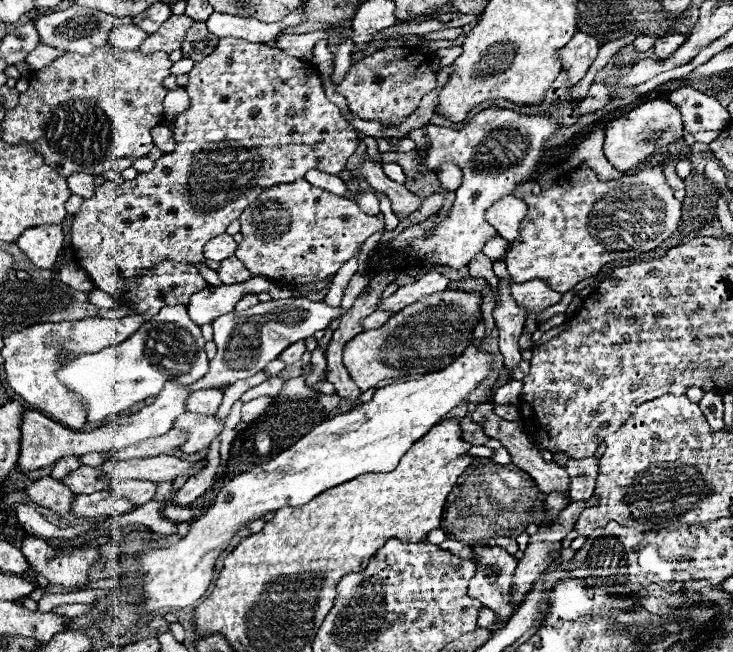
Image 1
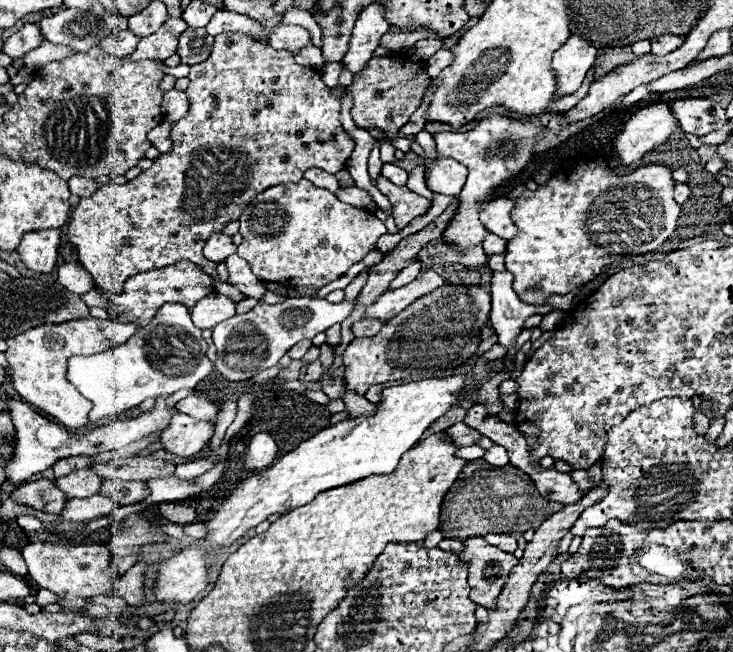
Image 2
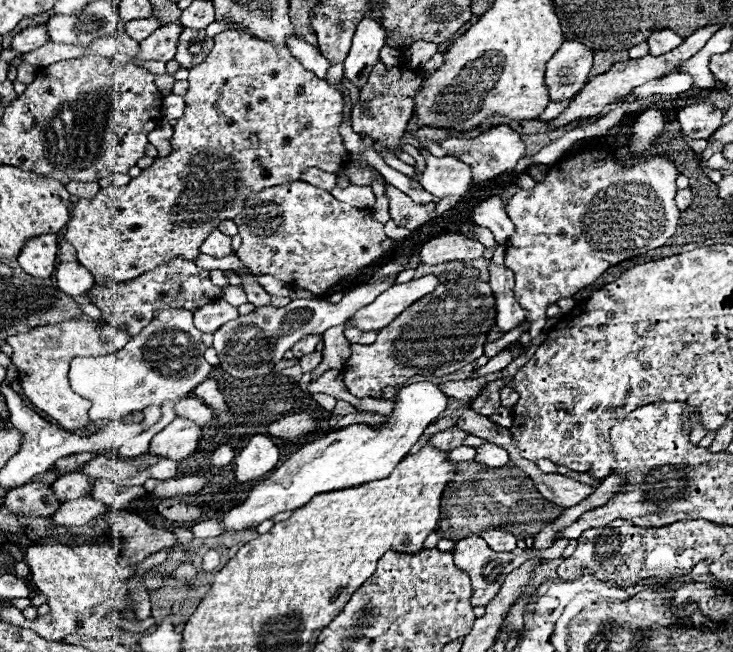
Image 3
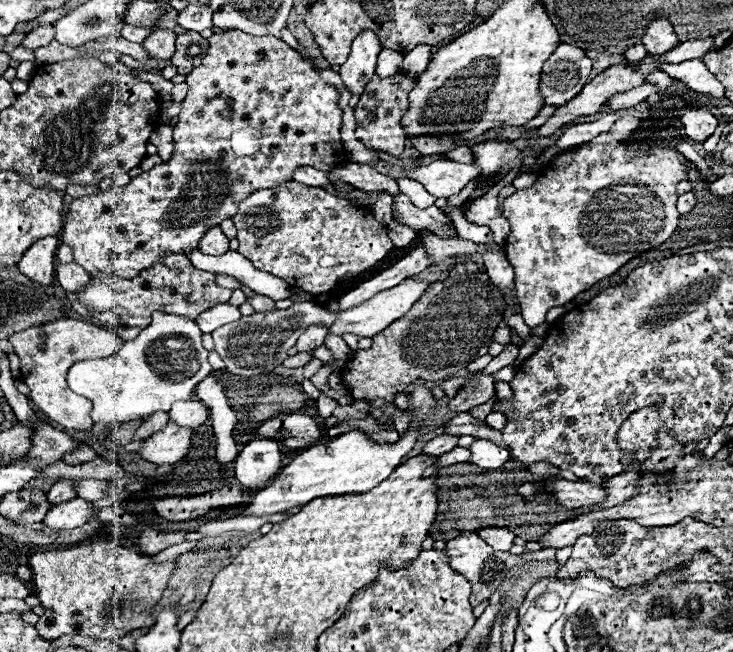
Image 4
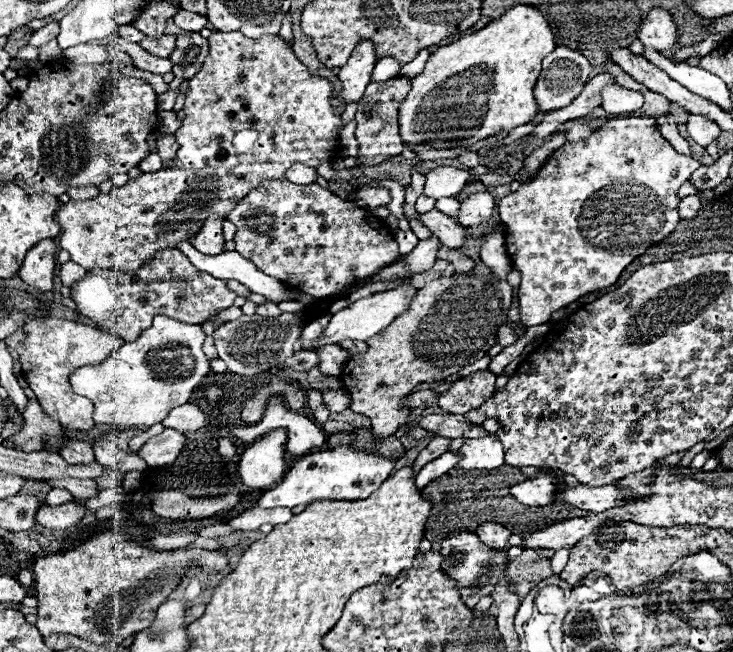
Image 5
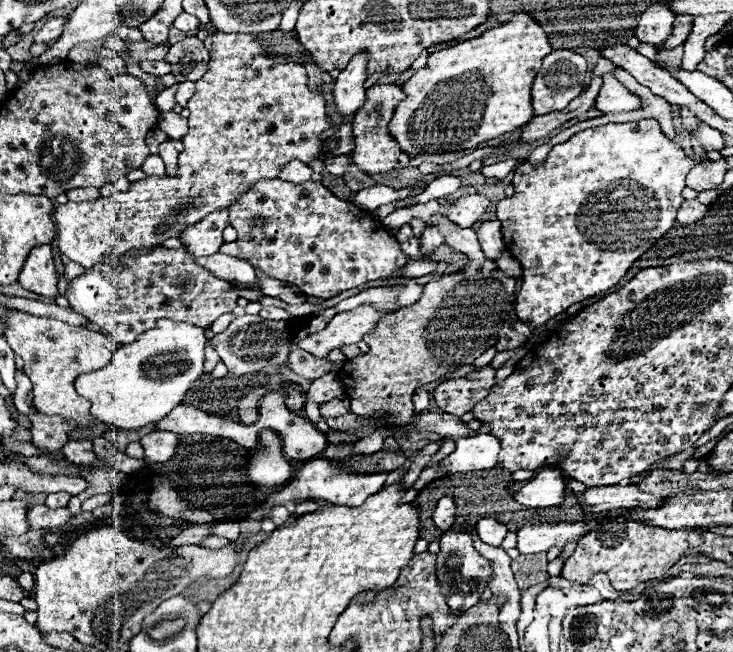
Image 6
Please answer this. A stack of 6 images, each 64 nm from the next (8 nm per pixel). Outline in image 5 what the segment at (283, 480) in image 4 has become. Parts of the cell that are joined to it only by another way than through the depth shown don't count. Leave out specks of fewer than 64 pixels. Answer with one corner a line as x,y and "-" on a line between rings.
338,448
338,450
322,450
322,452
312,452
302,456
284,476
284,480
272,488
266,490
264,496
258,500
260,508
294,508
298,504
312,504
316,500
360,500
360,498
368,498
376,488
380,488
380,484
390,476
394,468
394,462
380,458
376,454
364,452
364,450
352,450
352,448

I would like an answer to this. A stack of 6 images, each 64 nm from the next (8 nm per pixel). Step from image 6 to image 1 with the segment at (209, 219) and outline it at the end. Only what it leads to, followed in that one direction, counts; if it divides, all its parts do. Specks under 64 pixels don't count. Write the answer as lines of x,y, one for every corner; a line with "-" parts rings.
220,234
216,238
212,238
206,246
204,246
204,256
208,260
216,260
216,262
222,262
226,258
230,258
234,252
236,252
236,242
230,234

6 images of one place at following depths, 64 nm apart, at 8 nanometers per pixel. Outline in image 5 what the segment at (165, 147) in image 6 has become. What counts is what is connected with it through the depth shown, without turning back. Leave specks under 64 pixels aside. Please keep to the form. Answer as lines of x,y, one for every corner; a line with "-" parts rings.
162,134
160,140
156,140
156,150
158,150
158,156
164,162
164,168
170,168
172,166
172,160
176,158
176,152
178,152
176,138
174,136
168,136
168,134

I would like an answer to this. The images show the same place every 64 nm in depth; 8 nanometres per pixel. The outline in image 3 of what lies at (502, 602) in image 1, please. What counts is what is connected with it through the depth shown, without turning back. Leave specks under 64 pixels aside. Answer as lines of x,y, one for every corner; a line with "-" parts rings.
468,536
468,538
464,538
464,540
454,542
452,554
454,554
454,564
456,564
456,568
460,568
462,572
466,572
466,574
470,576
470,580
472,580
474,592
472,592
470,602
472,602
474,606
486,606
486,604
498,594
498,590
500,590
504,578
506,578
514,568
518,568
520,564
524,564
524,562
528,562
528,560
532,560
532,558
556,560
556,558
560,558
560,554
562,554
562,550
566,548
566,544
568,544
568,540
558,540
558,542
554,542
552,548
546,548
544,552
530,552
530,550
524,550
522,556
516,556
516,554
512,554
512,552
494,552
480,536

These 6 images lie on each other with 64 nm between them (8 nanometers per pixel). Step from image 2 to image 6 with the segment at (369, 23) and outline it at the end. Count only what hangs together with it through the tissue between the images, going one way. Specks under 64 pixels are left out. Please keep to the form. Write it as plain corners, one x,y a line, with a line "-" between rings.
356,54
352,62
340,72
334,84
334,106
340,118
354,116
354,112
360,110
360,106
366,100
366,90
364,90
364,82
368,78
366,64
368,56

